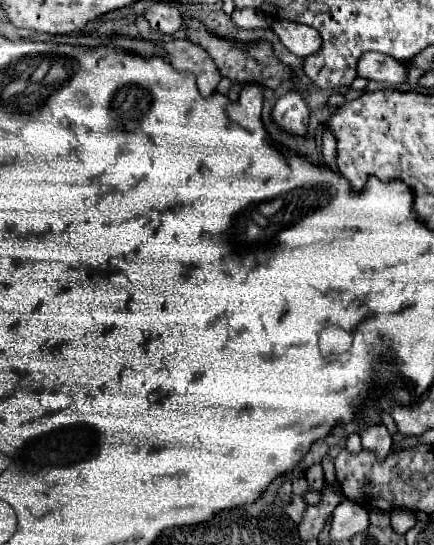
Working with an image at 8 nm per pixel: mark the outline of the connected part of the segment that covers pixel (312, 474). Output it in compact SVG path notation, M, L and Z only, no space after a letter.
M313 464L313 466L309 466L309 468L305 470L305 476L307 476L307 482L309 482L309 486L311 486L313 490L319 492L319 488L323 488L323 484L325 484L325 476L323 476L323 468L321 468L321 464Z

